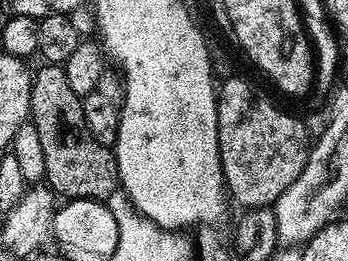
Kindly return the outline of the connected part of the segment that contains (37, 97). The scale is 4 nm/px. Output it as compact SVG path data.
M48 63L41 67L33 73L30 120L36 134L40 134L40 150L44 150L45 183L62 198L105 201L120 184L118 160L113 151L92 134L84 118L82 97L68 86L65 67Z

